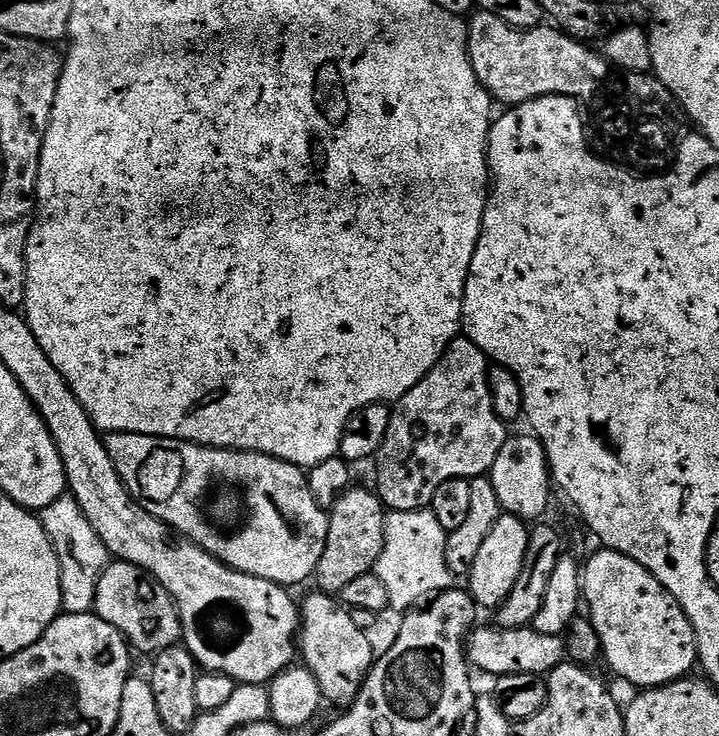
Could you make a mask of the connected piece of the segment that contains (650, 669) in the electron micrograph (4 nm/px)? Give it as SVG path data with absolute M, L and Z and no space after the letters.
M599 550L582 568L582 600L594 630L598 630L600 651L603 659L624 680L637 684L637 689L661 688L664 684L673 684L675 680L685 679L688 672L698 664L696 654L696 635L690 618L678 606L676 599L660 585L658 578L650 574L634 558L621 552Z

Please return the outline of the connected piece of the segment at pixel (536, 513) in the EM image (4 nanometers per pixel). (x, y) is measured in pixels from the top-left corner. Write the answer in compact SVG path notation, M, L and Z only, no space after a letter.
M509 435L507 442L498 450L498 458L494 458L494 466L490 479L498 494L501 509L509 516L517 516L525 522L540 522L548 512L548 503L554 493L554 481L548 466L548 456L544 453L542 442L535 435Z

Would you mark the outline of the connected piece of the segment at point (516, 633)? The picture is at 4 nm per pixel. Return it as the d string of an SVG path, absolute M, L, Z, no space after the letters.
M530 626L527 628L477 627L466 641L468 663L477 673L485 672L491 678L510 674L534 674L547 677L566 660L566 640L564 636L538 634Z

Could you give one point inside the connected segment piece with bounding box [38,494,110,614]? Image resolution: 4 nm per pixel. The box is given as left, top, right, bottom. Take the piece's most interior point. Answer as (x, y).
(83, 557)

